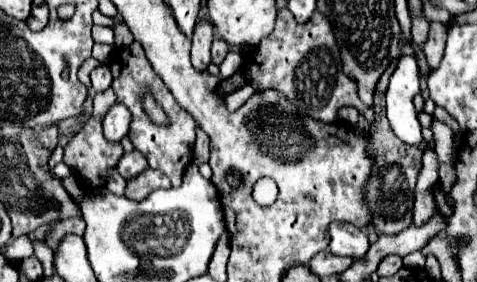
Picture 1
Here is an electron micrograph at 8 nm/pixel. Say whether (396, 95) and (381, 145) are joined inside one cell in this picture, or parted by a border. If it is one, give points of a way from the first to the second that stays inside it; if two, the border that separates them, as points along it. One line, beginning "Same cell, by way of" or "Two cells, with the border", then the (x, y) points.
Two cells, with the border (396, 68), (392, 77), (390, 77), (390, 83), (386, 91), (386, 117), (394, 135), (400, 141), (410, 145)

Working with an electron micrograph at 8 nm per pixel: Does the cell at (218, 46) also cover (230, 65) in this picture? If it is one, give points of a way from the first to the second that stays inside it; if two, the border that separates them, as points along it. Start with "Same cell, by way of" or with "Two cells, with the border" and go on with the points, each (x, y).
Two cells, with the border (219, 66), (224, 62), (226, 55), (232, 49)

